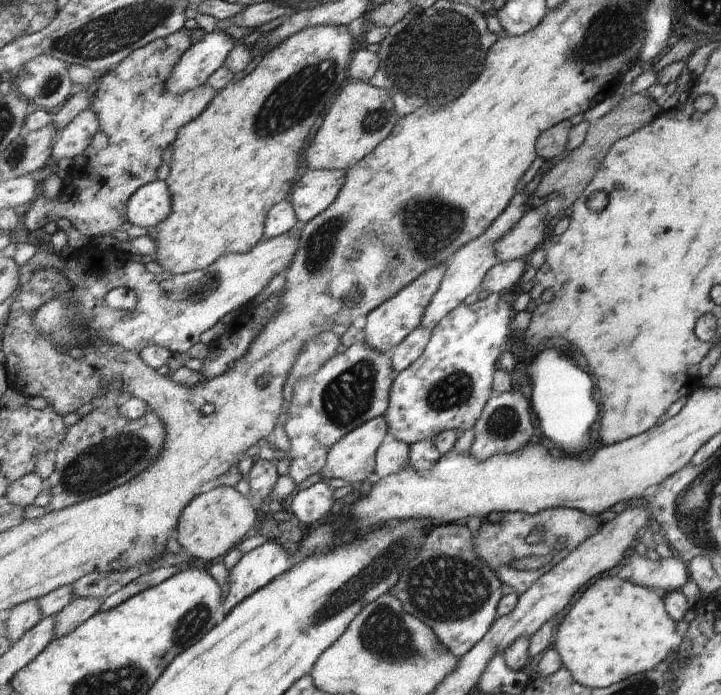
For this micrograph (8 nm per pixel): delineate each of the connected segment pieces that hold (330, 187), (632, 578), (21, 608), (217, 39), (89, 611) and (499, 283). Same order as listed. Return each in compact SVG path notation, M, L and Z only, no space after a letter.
M345 169L305 170L289 196L298 219L309 222L331 206L346 181Z
M633 551L627 558L627 570L630 574L627 581L636 585L659 589L668 593L680 590L687 581L688 570L686 563L681 561L677 554L672 557L661 558L661 560L650 560L647 557L640 557Z
M37 600L24 602L12 609L11 612L6 623L8 624L8 637L12 644L19 642L44 617Z
M221 24L218 29L206 33L197 41L181 58L174 68L171 78L167 81L170 93L180 95L200 86L207 85L211 76L221 67L225 66L229 53L235 48L235 39L229 34L221 31Z
M75 597L67 608L56 614L56 637L71 634L79 626L85 624L92 616L102 610L104 600L95 597Z
M524 259L499 262L487 273L482 288L486 289L488 294L513 290L521 283L521 278L528 268L528 262Z

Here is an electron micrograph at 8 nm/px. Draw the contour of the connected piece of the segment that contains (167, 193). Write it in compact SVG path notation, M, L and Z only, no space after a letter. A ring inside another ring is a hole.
M165 181L146 184L131 197L128 220L146 229L166 221L173 212L171 188Z

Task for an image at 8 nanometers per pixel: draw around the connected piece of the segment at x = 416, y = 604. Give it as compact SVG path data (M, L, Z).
M436 523L420 553L409 561L390 593L401 600L408 613L427 623L447 650L461 659L497 621L497 606L504 597L501 586L497 574L478 557L473 532L466 525Z

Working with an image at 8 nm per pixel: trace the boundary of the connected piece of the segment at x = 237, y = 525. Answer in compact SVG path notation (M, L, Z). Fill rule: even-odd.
M215 484L183 509L176 539L195 558L215 560L243 542L247 532L257 524L256 509L257 506L252 504L247 495L237 492L234 487Z

